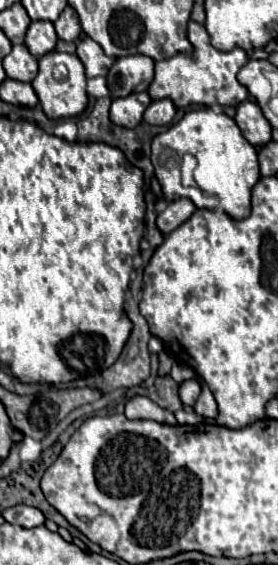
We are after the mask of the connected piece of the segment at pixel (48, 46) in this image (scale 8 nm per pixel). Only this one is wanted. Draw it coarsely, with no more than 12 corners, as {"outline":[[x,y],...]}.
{"outline":[[33,21],[25,33],[31,55],[53,51],[57,33],[51,21]]}

